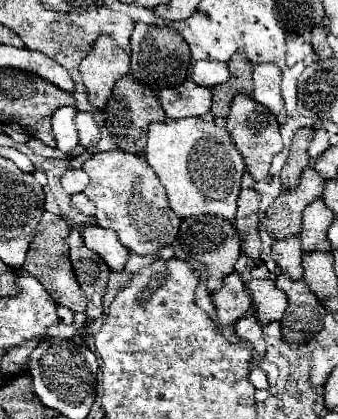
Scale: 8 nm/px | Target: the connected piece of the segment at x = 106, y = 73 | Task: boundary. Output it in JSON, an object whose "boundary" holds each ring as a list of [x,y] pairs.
{"boundary":[[[99,34],[91,52],[79,64],[81,78],[87,86],[89,102],[105,108],[115,82],[129,74],[129,54],[107,34]]]}

